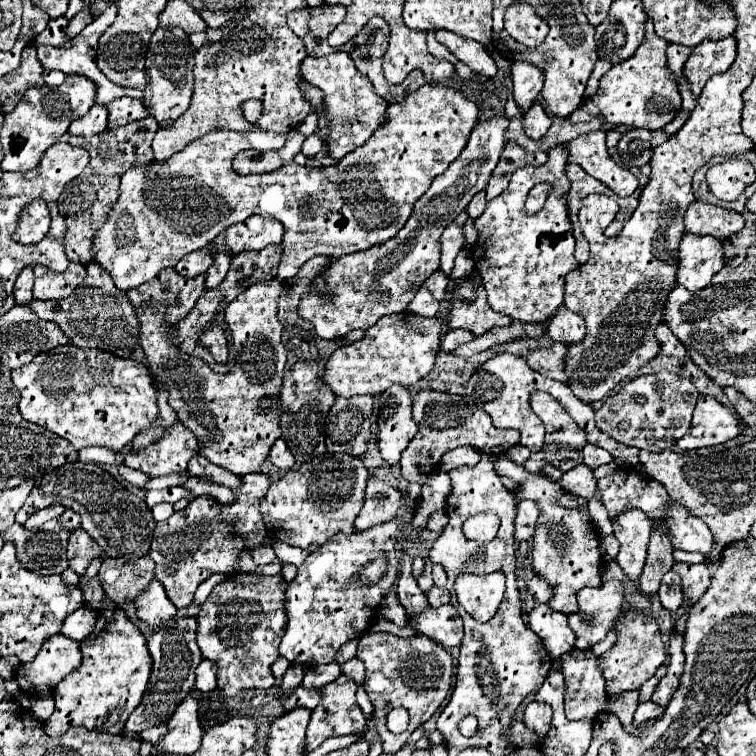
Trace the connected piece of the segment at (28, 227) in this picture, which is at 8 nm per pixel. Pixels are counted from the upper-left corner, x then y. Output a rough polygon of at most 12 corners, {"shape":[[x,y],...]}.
{"shape":[[42,200],[20,216],[16,240],[40,242],[50,228]]}

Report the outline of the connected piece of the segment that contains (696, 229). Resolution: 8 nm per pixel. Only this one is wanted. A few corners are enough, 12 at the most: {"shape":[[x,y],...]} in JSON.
{"shape":[[692,202],[686,232],[718,240],[740,232],[744,218],[714,204]]}

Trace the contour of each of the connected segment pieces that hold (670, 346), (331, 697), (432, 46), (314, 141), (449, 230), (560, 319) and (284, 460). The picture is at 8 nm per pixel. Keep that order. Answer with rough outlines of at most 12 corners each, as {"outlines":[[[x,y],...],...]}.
{"outlines":[[[658,324],[658,354],[684,358],[686,348],[666,324]],[[340,674],[320,688],[306,752],[330,736],[360,732],[356,682]],[[426,32],[426,44],[432,56],[456,64],[456,56],[448,52],[434,38],[434,32]],[[318,134],[308,136],[302,146],[304,156],[312,158],[322,150]],[[462,212],[443,230],[440,268],[450,274],[464,246]],[[560,306],[548,336],[566,346],[582,342],[586,324],[580,314]],[[278,438],[270,450],[270,460],[280,470],[294,466],[294,456],[286,442]]]}

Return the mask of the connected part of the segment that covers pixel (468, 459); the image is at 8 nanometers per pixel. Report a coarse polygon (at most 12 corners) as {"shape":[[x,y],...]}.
{"shape":[[470,446],[444,454],[440,470],[450,472],[464,464],[476,464],[482,454]]}

